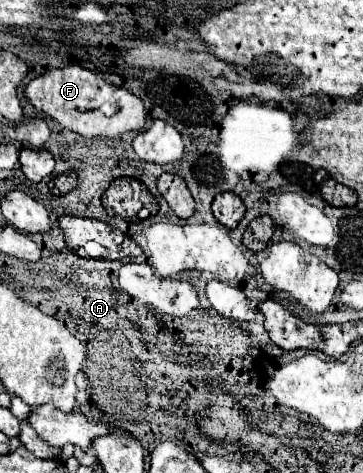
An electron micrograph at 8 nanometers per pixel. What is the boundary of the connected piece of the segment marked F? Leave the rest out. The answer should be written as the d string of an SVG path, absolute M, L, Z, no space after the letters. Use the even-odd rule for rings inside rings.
M70 65L64 69L50 69L44 75L32 79L24 87L24 95L38 111L44 111L54 121L58 121L62 127L96 139L96 137L116 137L128 131L140 131L146 125L146 113L142 101L132 95L124 87L116 87L110 81L90 73L88 69L82 69L78 65ZM104 101L112 101L114 109L112 115L106 115L100 107Z

